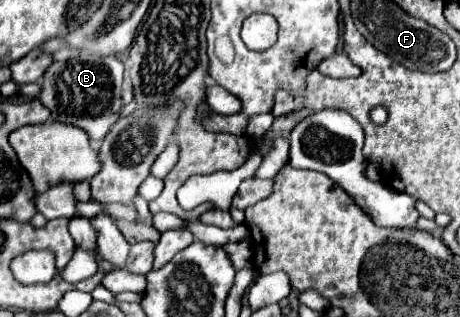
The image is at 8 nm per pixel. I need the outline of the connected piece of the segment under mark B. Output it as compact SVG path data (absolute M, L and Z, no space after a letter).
M78 55L64 63L52 63L44 75L40 101L50 109L52 119L72 123L88 131L92 141L102 141L122 111L122 71L124 65L116 57Z

